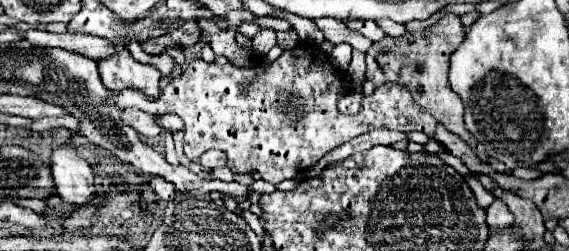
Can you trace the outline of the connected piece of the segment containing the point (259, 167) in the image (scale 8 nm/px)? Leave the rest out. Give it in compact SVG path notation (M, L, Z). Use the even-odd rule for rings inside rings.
M300 42L296 48L292 50L284 50L280 58L276 58L274 62L264 62L264 60L256 60L254 66L234 66L232 62L226 62L224 66L216 64L216 62L204 62L202 58L194 58L188 64L184 64L182 74L180 76L172 76L168 80L168 84L160 90L158 100L150 100L146 98L146 94L140 94L140 90L120 90L120 92L110 92L110 98L106 98L106 102L114 102L114 106L118 108L138 108L144 110L148 114L176 114L182 118L184 128L186 128L186 136L184 136L184 154L188 156L188 160L196 160L200 158L206 150L222 150L226 152L230 166L234 172L258 172L264 180L278 184L286 178L294 178L302 172L306 172L308 168L312 168L314 164L318 164L318 160L332 152L334 148L342 146L344 142L370 132L370 130L378 130L378 128L390 128L390 130L422 130L424 134L428 134L430 138L438 140L440 144L444 144L454 156L462 158L462 162L470 168L470 172L474 174L488 174L488 176L496 176L496 170L482 162L468 144L464 144L462 140L456 138L456 134L450 134L450 130L446 130L446 126L442 126L442 122L434 120L430 114L426 114L412 98L412 94L406 90L406 86L398 86L396 82L386 82L382 86L376 86L372 94L362 94L362 108L358 114L354 116L344 116L338 112L336 102L350 94L350 88L344 84L344 72L334 70L330 58L326 56L326 52L318 46L318 56L316 56L316 44L312 42ZM250 80L250 90L246 96L240 94L240 82Z

